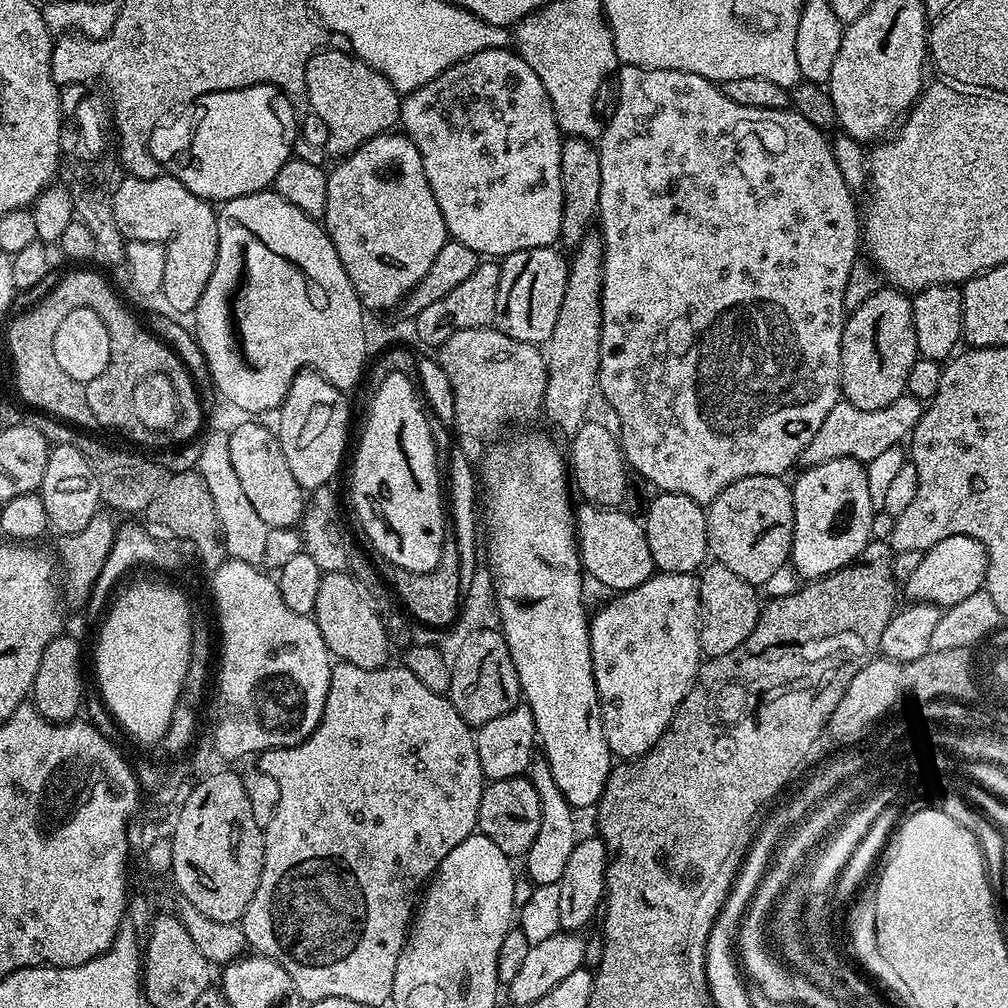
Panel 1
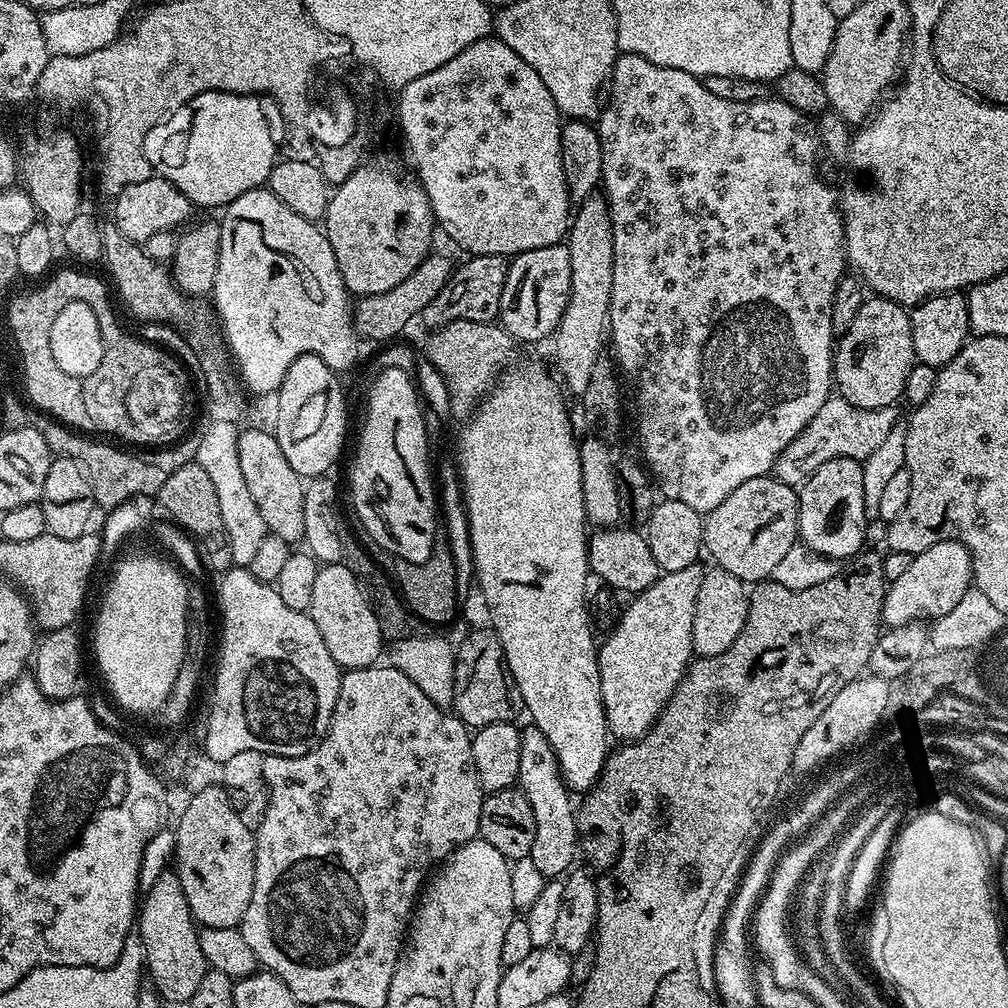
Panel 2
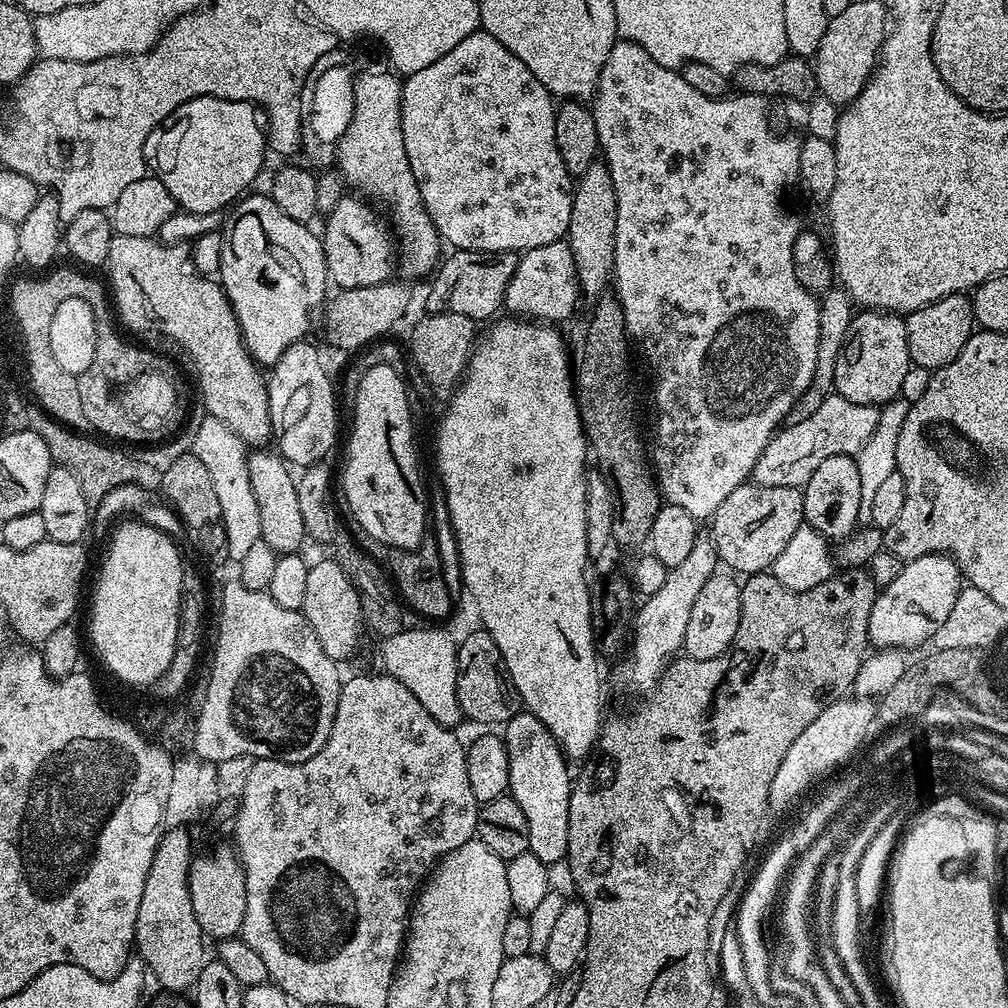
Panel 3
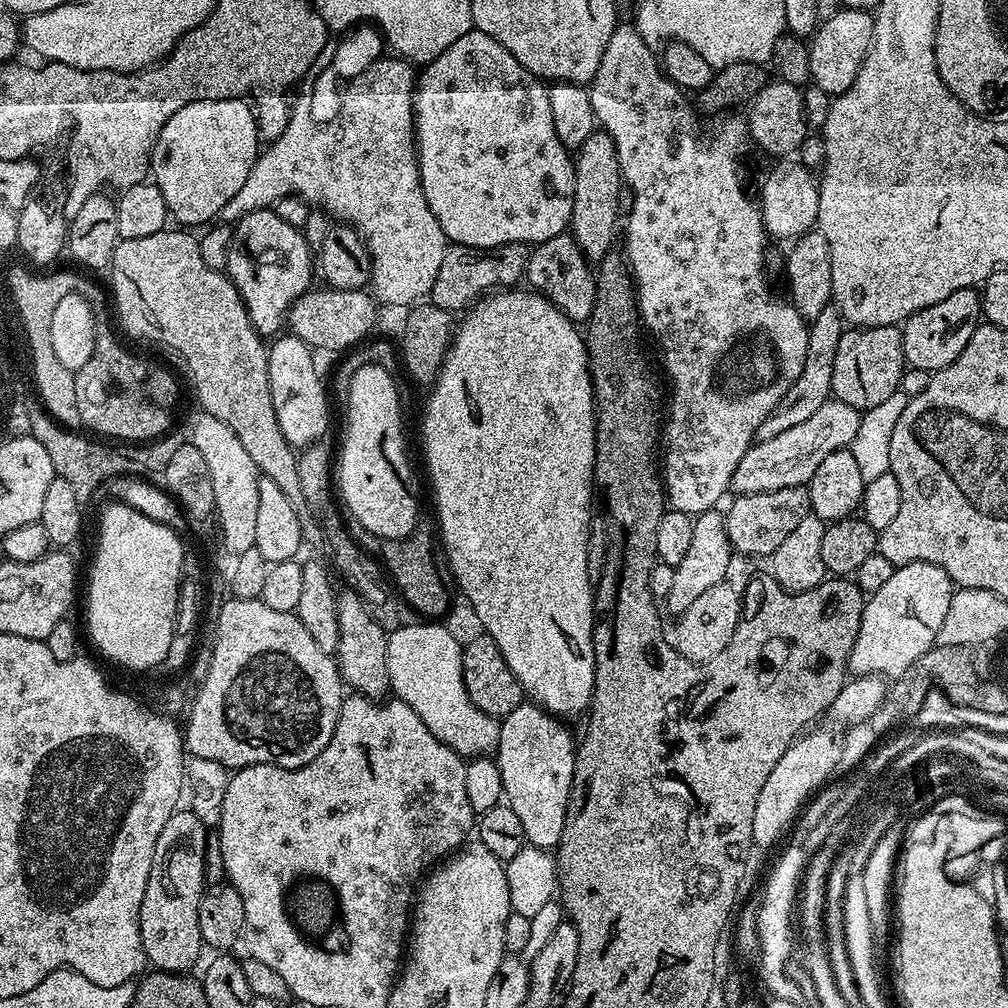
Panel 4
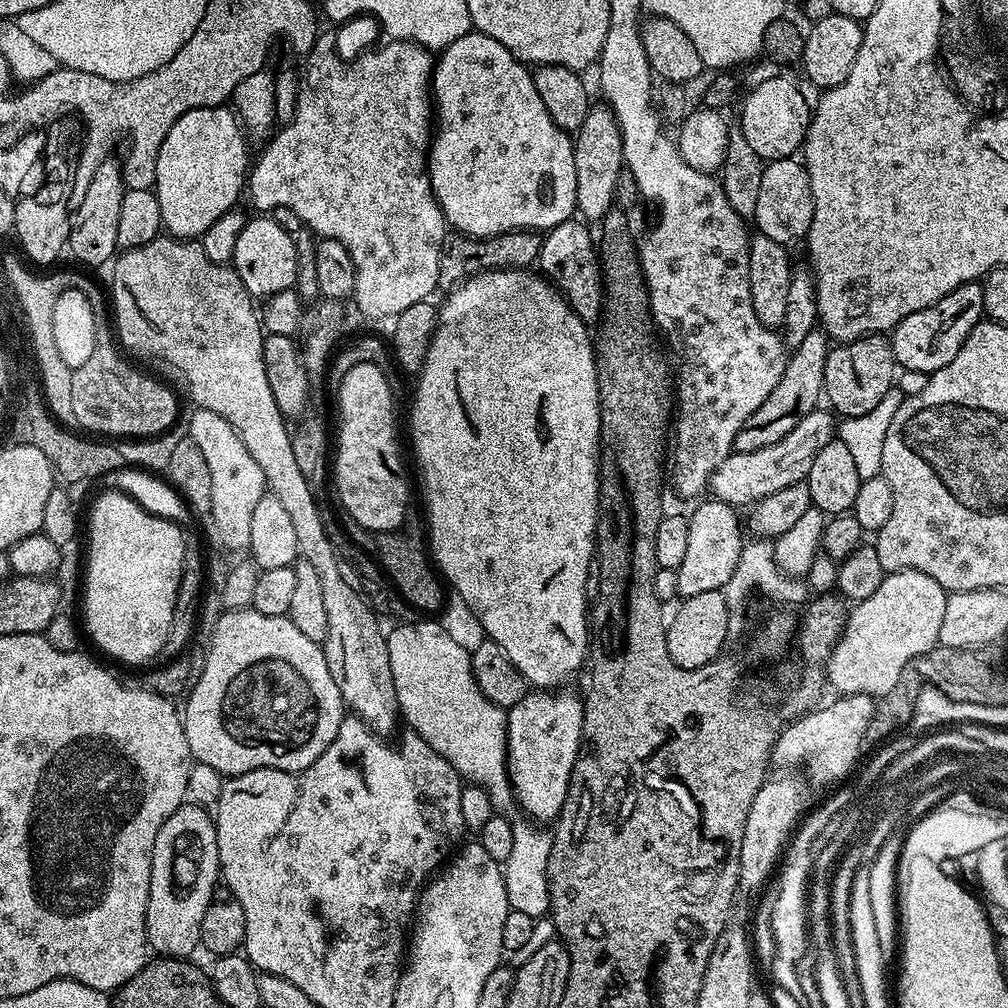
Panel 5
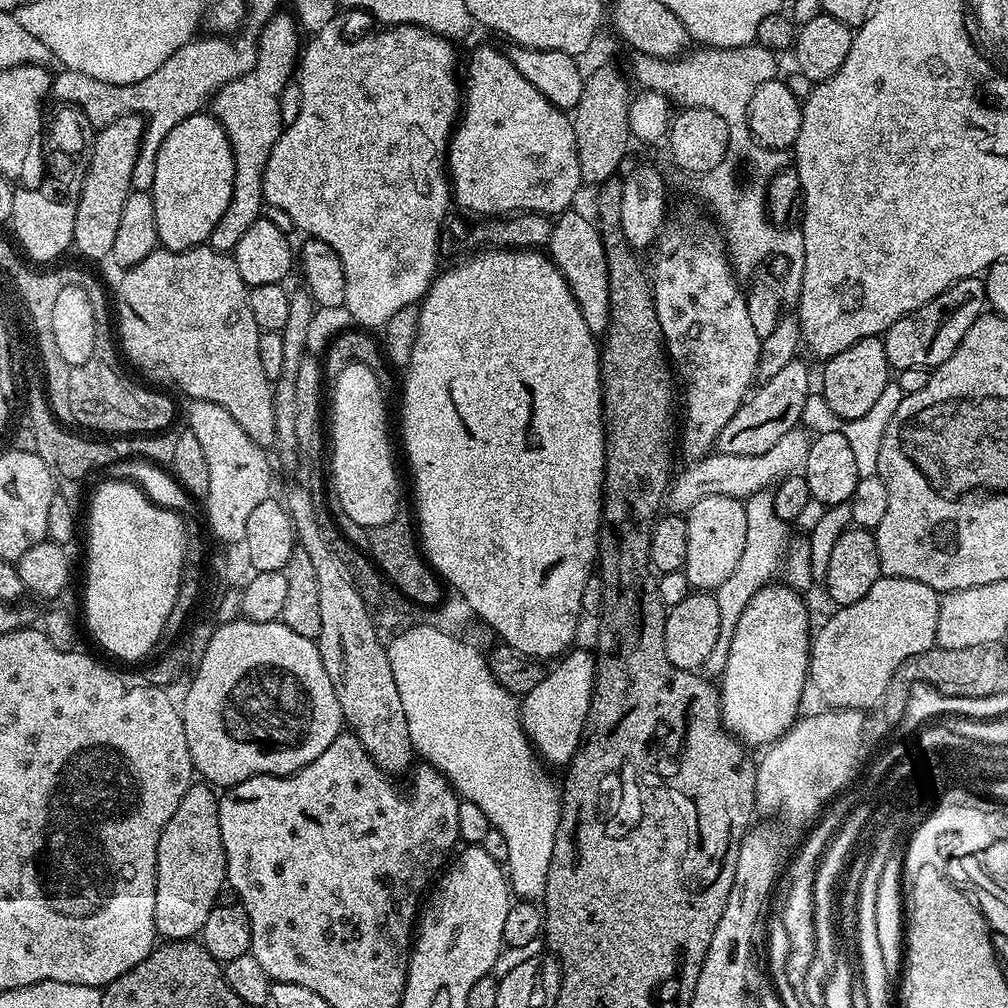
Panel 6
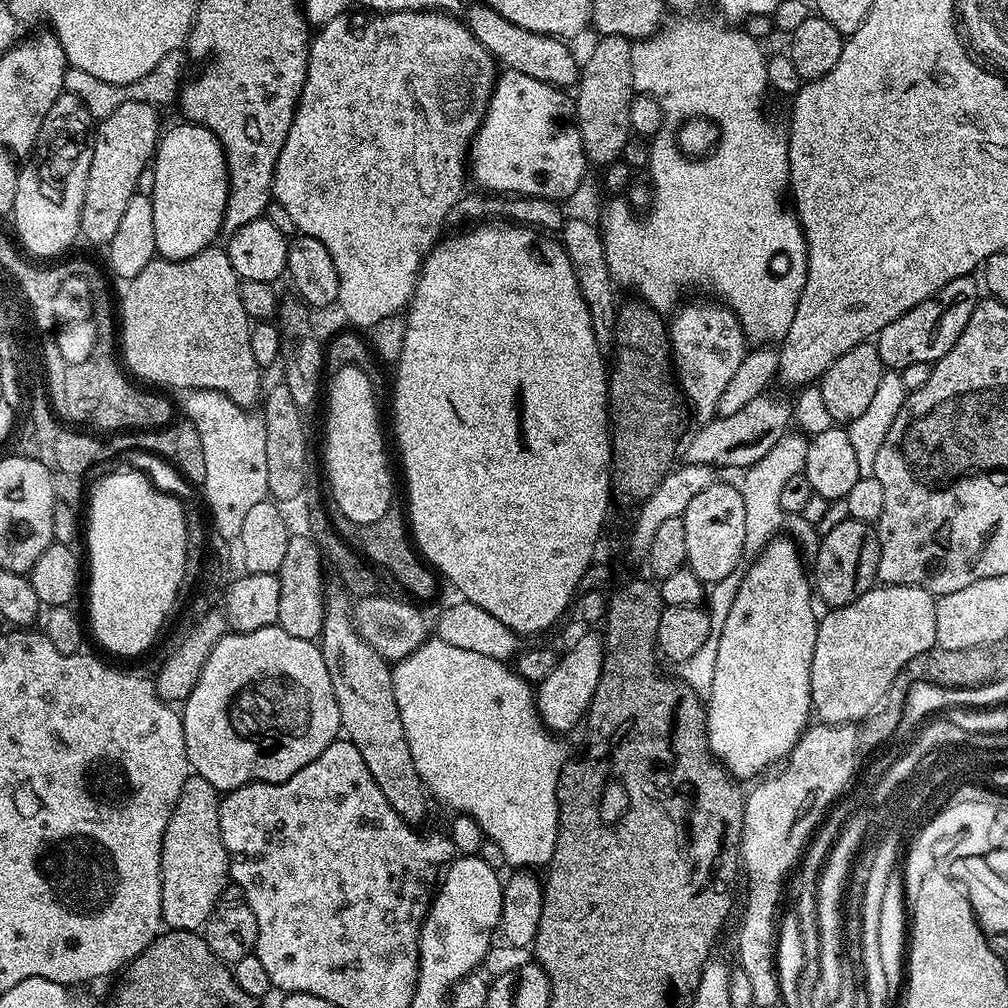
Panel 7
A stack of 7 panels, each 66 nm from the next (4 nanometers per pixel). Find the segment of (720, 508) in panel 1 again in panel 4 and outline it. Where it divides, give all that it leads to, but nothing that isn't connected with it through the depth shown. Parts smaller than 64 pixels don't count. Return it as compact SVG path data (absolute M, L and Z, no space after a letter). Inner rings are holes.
M805 485L786 486L786 490L770 490L762 494L746 494L736 496L733 504L726 508L724 525L728 531L728 540L732 543L733 553L744 556L771 557L778 550L778 546L797 528L798 522L812 512L812 503L808 497L808 489Z

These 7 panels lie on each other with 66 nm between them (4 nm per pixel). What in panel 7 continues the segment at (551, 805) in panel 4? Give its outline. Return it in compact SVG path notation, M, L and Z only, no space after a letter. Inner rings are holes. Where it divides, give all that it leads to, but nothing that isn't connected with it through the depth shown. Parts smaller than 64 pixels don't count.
M588 630L568 648L568 653L560 656L558 666L554 666L551 674L540 681L535 689L536 711L540 713L540 721L553 734L564 734L583 721L590 702L594 698L594 690L598 690L598 678L602 678L602 658L604 642L595 631Z

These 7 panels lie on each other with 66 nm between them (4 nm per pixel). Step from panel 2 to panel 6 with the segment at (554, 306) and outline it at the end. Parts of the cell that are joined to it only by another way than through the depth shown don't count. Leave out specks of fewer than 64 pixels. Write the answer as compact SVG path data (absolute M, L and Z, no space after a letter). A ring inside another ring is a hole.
M576 211L562 212L555 217L546 252L566 278L578 302L578 310L582 310L582 318L586 318L586 326L590 326L593 336L600 338L608 331L608 319L610 319L610 282L606 266L606 250L602 246L600 229L595 219L588 217L587 220L582 213Z

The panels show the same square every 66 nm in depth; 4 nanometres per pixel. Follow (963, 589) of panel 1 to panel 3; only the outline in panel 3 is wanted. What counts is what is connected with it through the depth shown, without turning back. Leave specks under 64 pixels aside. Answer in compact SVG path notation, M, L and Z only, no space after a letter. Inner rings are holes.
M947 554L938 556L923 556L917 560L909 560L903 565L894 578L885 588L879 589L874 602L874 610L870 610L870 630L868 638L873 649L899 648L909 650L916 648L919 644L928 644L932 635L950 618L950 609L956 605L956 599L962 587L960 568L956 561Z

